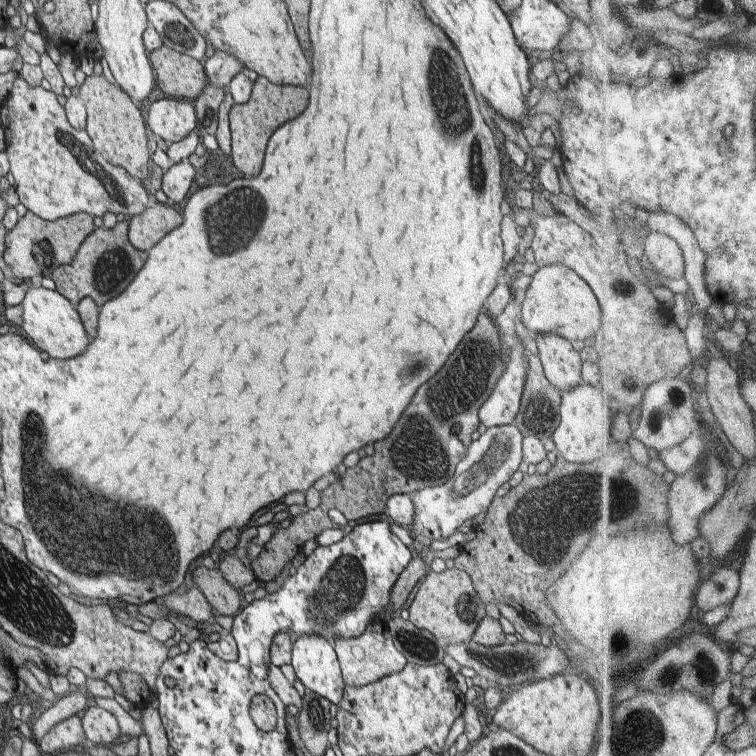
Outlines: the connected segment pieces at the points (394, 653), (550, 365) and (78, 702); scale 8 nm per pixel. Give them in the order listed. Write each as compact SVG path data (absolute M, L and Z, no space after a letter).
M374 620L366 626L364 634L352 638L338 636L332 643L336 651L345 686L364 686L400 672L408 664L404 655L392 642L387 623Z
M550 332L538 334L535 340L543 370L552 386L563 392L583 382L581 366L588 353L586 348Z
M85 689L70 692L68 696L63 696L56 701L53 706L46 709L31 725L33 739L38 742L50 728L70 716L82 712L91 703L91 699Z

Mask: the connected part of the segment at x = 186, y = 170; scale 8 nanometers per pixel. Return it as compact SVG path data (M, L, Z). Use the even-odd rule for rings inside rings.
M183 160L178 164L170 166L168 171L163 174L162 190L169 198L169 202L175 207L178 206L185 198L192 182L194 182L196 168L188 160Z

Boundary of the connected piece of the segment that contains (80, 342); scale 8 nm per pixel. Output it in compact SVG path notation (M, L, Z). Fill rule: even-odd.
M33 280L25 286L29 290L21 303L24 310L21 327L26 332L28 340L32 340L37 348L48 356L58 360L70 360L75 356L80 356L88 348L91 339L86 334L86 328L73 304L57 290L46 289L38 284L38 281Z

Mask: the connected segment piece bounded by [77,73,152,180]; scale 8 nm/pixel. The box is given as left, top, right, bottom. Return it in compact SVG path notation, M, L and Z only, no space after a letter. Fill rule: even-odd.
M96 73L85 78L77 97L85 106L85 130L90 135L94 148L106 156L108 163L122 167L135 179L144 180L150 172L152 162L148 150L145 117L141 113L140 105L136 105L118 84L112 84L103 74Z

